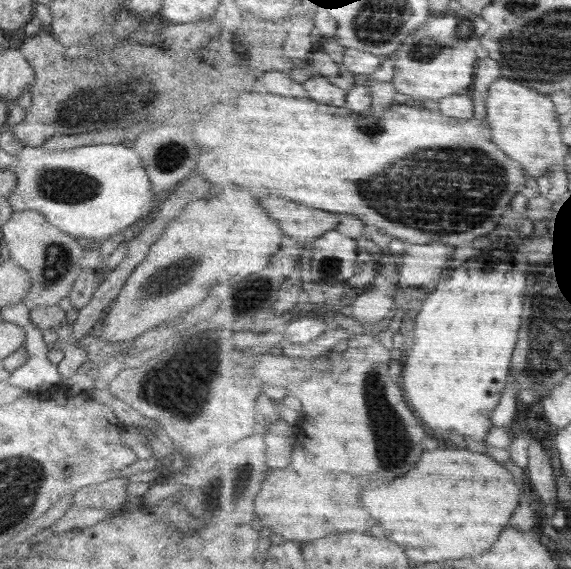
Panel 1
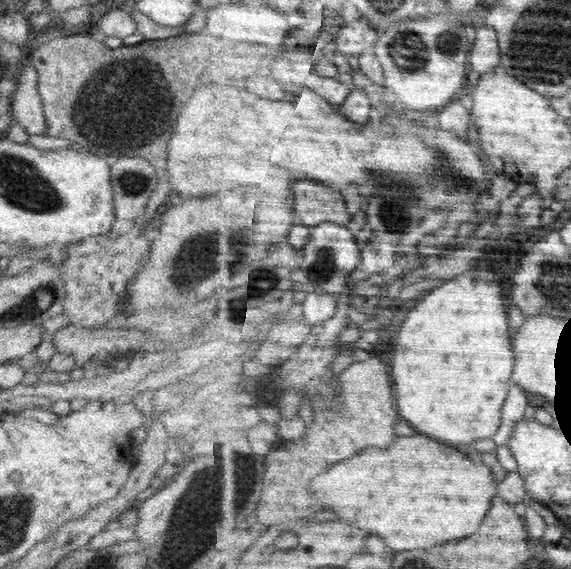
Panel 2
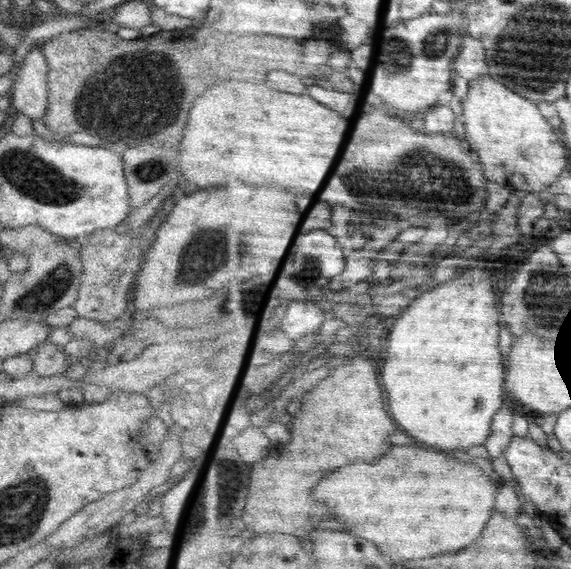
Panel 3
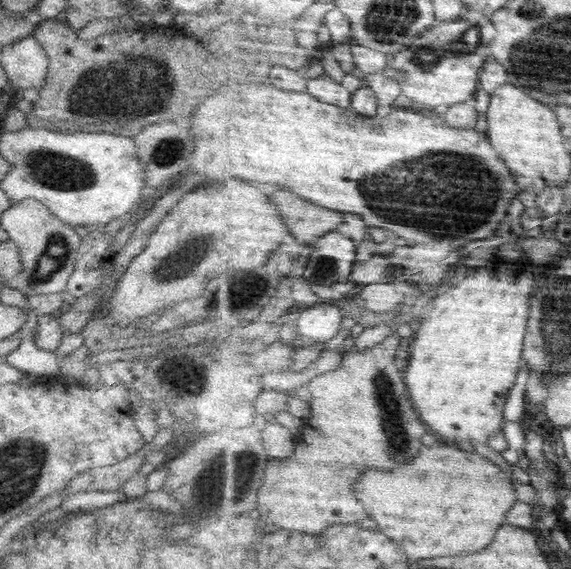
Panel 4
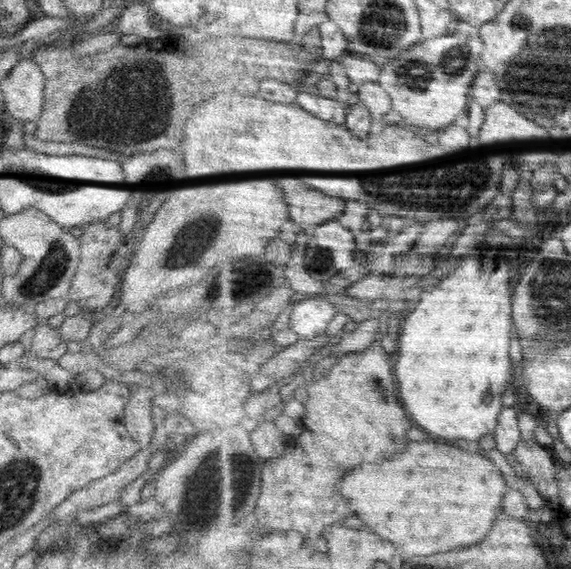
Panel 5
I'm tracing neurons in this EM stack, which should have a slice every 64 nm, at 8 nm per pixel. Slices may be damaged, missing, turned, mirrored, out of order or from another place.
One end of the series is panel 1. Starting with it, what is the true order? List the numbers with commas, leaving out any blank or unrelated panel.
1, 4, 5, 3, 2

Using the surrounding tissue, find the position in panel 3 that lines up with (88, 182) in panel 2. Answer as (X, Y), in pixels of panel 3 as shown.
(95, 173)

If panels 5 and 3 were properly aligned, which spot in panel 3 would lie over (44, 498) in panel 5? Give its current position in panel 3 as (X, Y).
(56, 508)

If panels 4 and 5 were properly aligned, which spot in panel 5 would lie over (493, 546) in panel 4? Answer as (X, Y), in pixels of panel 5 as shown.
(493, 541)

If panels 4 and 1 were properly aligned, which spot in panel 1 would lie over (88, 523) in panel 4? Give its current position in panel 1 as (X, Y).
(87, 541)

